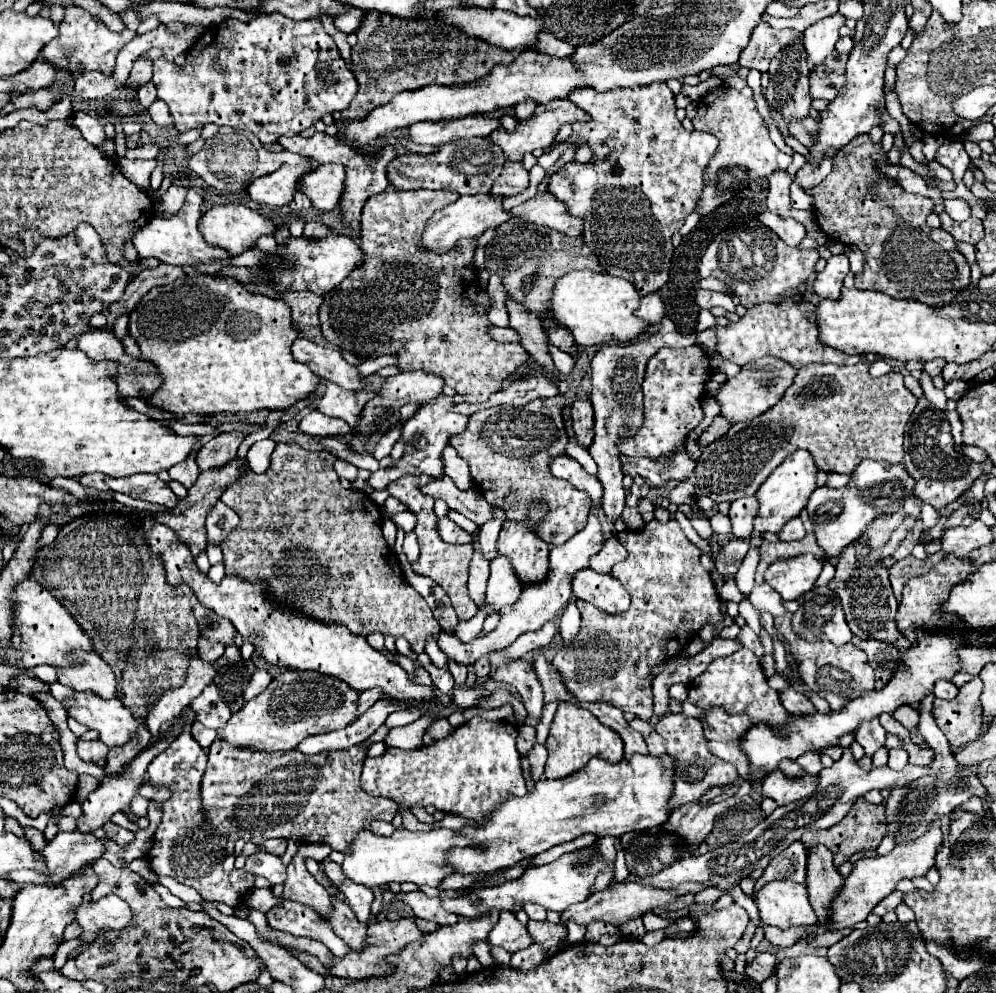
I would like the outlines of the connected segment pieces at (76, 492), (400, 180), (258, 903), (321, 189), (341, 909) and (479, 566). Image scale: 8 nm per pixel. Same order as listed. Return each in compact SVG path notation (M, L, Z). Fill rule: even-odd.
M56 477L49 484L55 488L65 489L78 500L88 500L89 498L82 485L72 478Z
M464 138L448 142L436 152L422 156L404 152L398 154L386 166L386 178L396 190L452 190L458 194L488 194L492 182L500 176L502 164L506 162L504 152L490 138Z
M254 888L248 894L248 906L256 908L260 912L268 912L272 906L276 906L282 898L276 898L270 888Z
M320 164L296 182L296 190L304 192L318 210L332 210L338 206L344 190L342 164Z
M332 898L332 910L326 916L326 920L330 922L330 926L334 928L334 932L346 940L346 944L352 950L362 950L364 948L364 940L366 940L366 924L358 922L358 918L354 916L354 912L350 910L350 906L338 898Z
M478 532L472 534L472 546L474 552L469 566L467 588L470 598L478 604L478 608L482 608L490 574L490 562L482 556L482 552L478 548Z

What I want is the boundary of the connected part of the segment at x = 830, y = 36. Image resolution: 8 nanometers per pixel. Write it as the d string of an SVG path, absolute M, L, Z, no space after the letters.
M834 14L834 16L822 18L816 24L806 28L804 48L806 48L806 54L808 54L812 66L822 64L822 60L826 56L830 56L830 52L834 52L834 44L840 38L838 30L844 26L844 20L846 18L842 14Z

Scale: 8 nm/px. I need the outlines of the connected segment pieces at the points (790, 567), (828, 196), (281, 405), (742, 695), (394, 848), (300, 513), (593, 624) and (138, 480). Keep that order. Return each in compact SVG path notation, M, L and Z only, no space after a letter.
M798 556L794 560L778 560L770 564L764 580L782 596L782 600L798 600L812 590L820 572L822 560L814 556Z
M860 134L832 158L832 172L826 176L818 188L810 188L814 196L814 212L820 228L830 240L842 244L856 244L864 254L864 268L856 274L856 288L860 290L880 290L892 298L912 298L928 306L946 306L950 300L970 284L970 264L958 252L956 242L942 228L930 228L926 224L934 202L920 194L908 194L898 182L890 180L886 174L876 172L876 162L888 162L888 154L882 150L882 142L874 144L868 134Z
M198 274L194 278L190 276L182 276L178 280L174 280L172 284L166 286L156 286L152 288L140 302L138 306L130 312L130 324L128 324L128 332L130 336L138 342L140 350L142 350L142 360L150 360L156 364L156 368L160 370L160 374L164 376L164 384L158 392L154 392L154 398L148 396L150 404L156 408L162 408L166 412L184 416L184 414L202 414L202 416L212 416L212 414L220 414L220 412L256 412L256 410L286 410L290 408L294 402L308 398L320 378L316 374L312 374L312 370L304 364L294 362L292 358L292 344L296 338L300 338L300 332L296 330L296 326L292 324L292 310L290 306L280 300L280 298L270 298L258 292L250 292L246 290L236 278L218 278L218 276L208 276L208 274Z
M742 648L724 658L716 658L700 675L700 678L694 680L690 686L692 687L688 688L688 702L692 702L694 706L698 706L702 710L722 706L726 712L742 712L742 714L750 716L750 720L754 724L764 720L764 722L772 724L774 728L778 728L778 724L782 724L790 718L790 714L784 710L784 706L778 698L778 692L768 686L758 658L748 648Z
M400 828L390 838L374 836L370 830L366 830L358 834L358 840L354 840L354 852L346 856L342 870L350 880L368 888L388 886L392 882L414 882L418 886L428 884L438 888L446 876L454 874L454 868L450 868L450 862L446 860L446 852L456 846L464 848L468 844L474 844L474 840L448 828L436 828L430 832L410 832L406 828Z
M278 444L274 454L272 454L272 466L270 466L270 470L266 474L254 474L250 470L250 472L246 472L246 476L242 476L242 480L238 480L238 484L230 486L222 494L222 502L226 506L230 506L240 516L240 524L234 528L234 532L230 532L220 542L220 548L222 548L222 554L224 554L226 574L242 576L244 580L250 580L250 582L262 580L262 582L268 584L272 598L282 602L282 604L286 604L286 606L290 606L294 612L300 612L300 614L306 614L306 616L312 616L312 618L324 620L324 622L344 624L352 634L368 636L372 632L382 632L384 636L392 636L392 638L404 636L410 642L410 646L414 648L414 652L420 654L420 652L424 652L426 636L434 636L436 638L442 632L442 628L434 620L432 610L428 608L426 600L410 584L406 584L396 554L386 546L386 542L382 538L382 530L380 530L380 526L382 526L382 512L378 512L378 506L366 494L342 488L342 484L338 480L338 474L334 472L334 462L336 462L336 456L330 454L330 452L310 452L310 450L304 450L304 448L294 446L294 444Z
M670 520L666 524L662 522L648 522L642 530L624 530L616 534L618 540L628 550L628 558L620 564L616 564L616 578L622 582L622 586L630 592L632 604L622 614L606 614L598 610L596 606L576 600L578 610L582 614L582 626L576 642L572 646L564 646L556 658L554 666L560 670L564 684L568 684L570 692L578 700L586 702L610 702L622 712L632 712L638 718L650 722L654 716L652 710L652 668L660 662L674 658L680 654L680 650L688 644L690 636L696 636L706 624L714 626L716 636L722 628L732 624L732 618L720 610L720 596L714 588L714 582L710 578L710 572L706 572L700 564L700 550L684 536L676 520Z
M134 474L134 476L126 476L126 478L106 478L106 484L110 486L112 492L122 492L132 498L156 502L166 508L174 508L178 504L176 494L156 474Z

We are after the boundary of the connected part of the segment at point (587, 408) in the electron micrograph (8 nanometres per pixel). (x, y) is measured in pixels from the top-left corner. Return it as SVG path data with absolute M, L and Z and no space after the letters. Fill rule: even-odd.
M576 400L572 404L572 424L574 424L578 444L588 448L594 438L594 412L588 400Z

